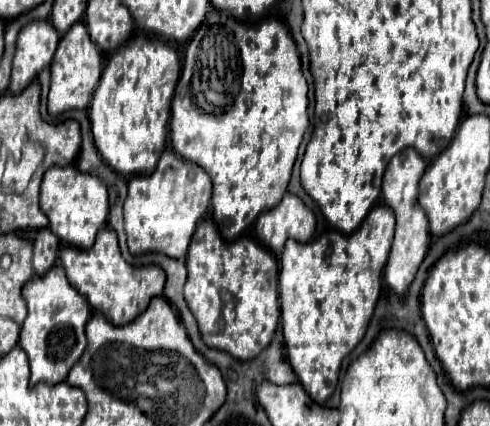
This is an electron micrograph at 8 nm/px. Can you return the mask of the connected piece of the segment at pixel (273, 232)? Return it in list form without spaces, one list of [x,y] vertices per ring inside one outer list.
[[[285,193],[279,205],[263,211],[255,223],[257,239],[271,251],[279,253],[287,239],[309,241],[315,231],[315,215],[293,193]]]

